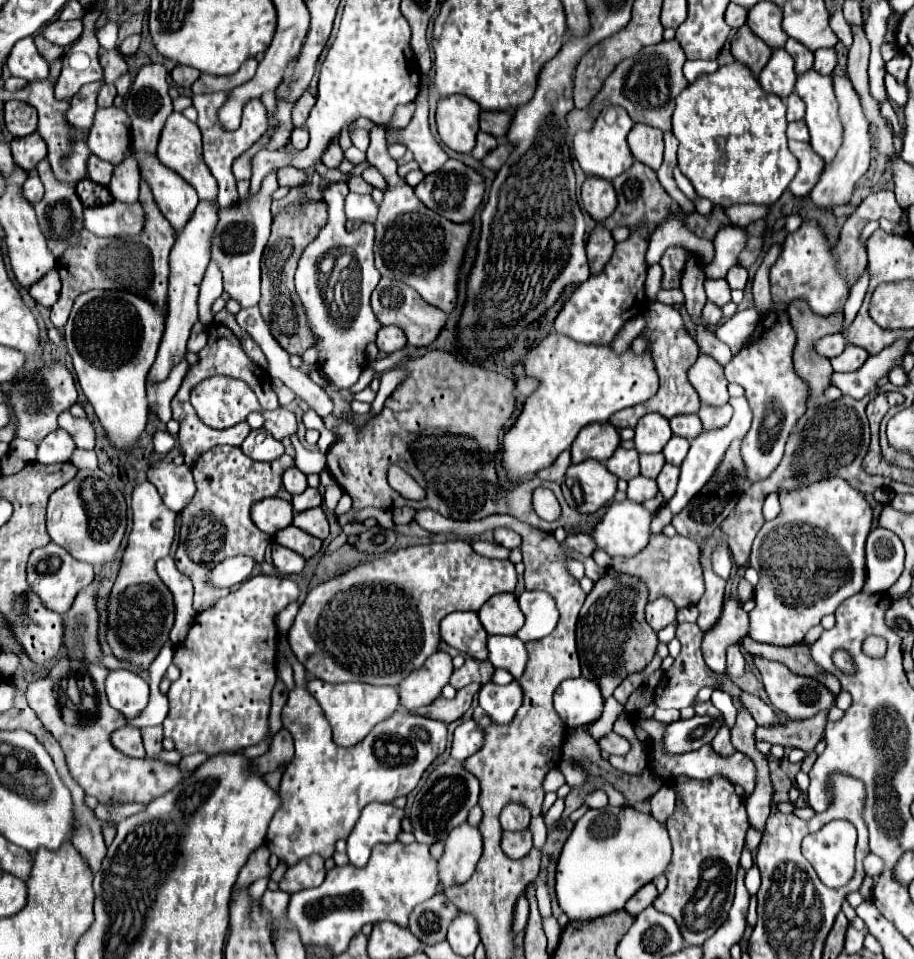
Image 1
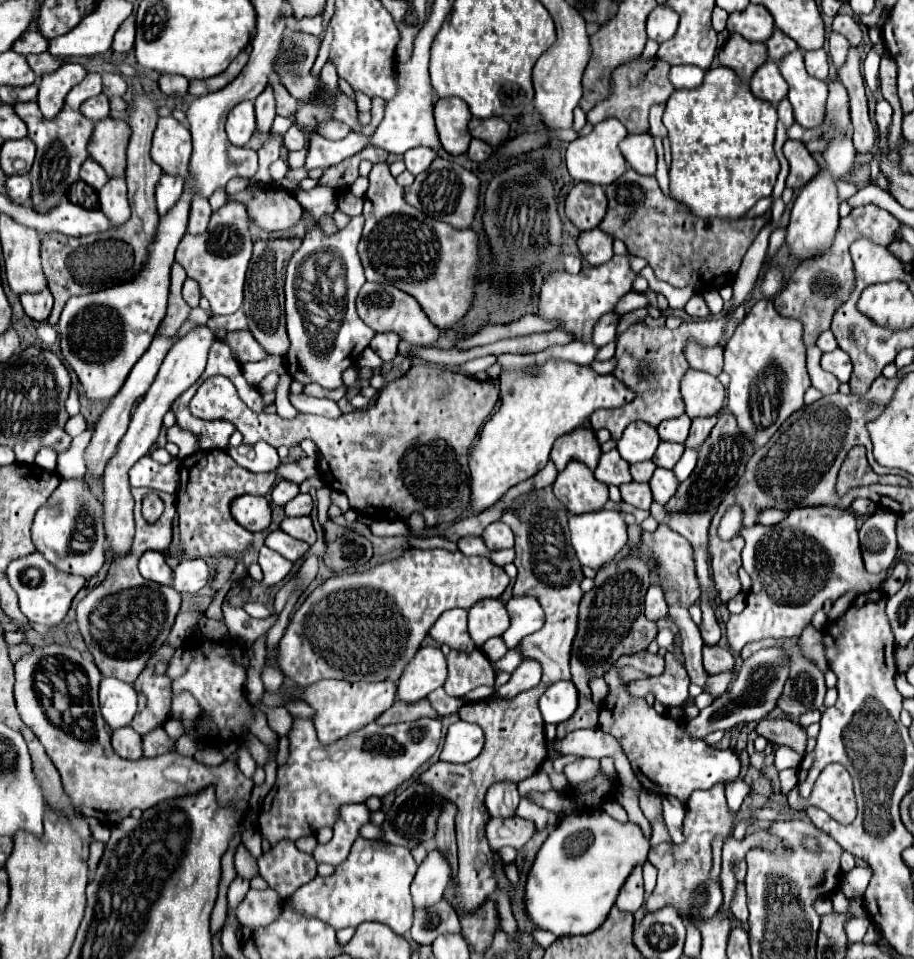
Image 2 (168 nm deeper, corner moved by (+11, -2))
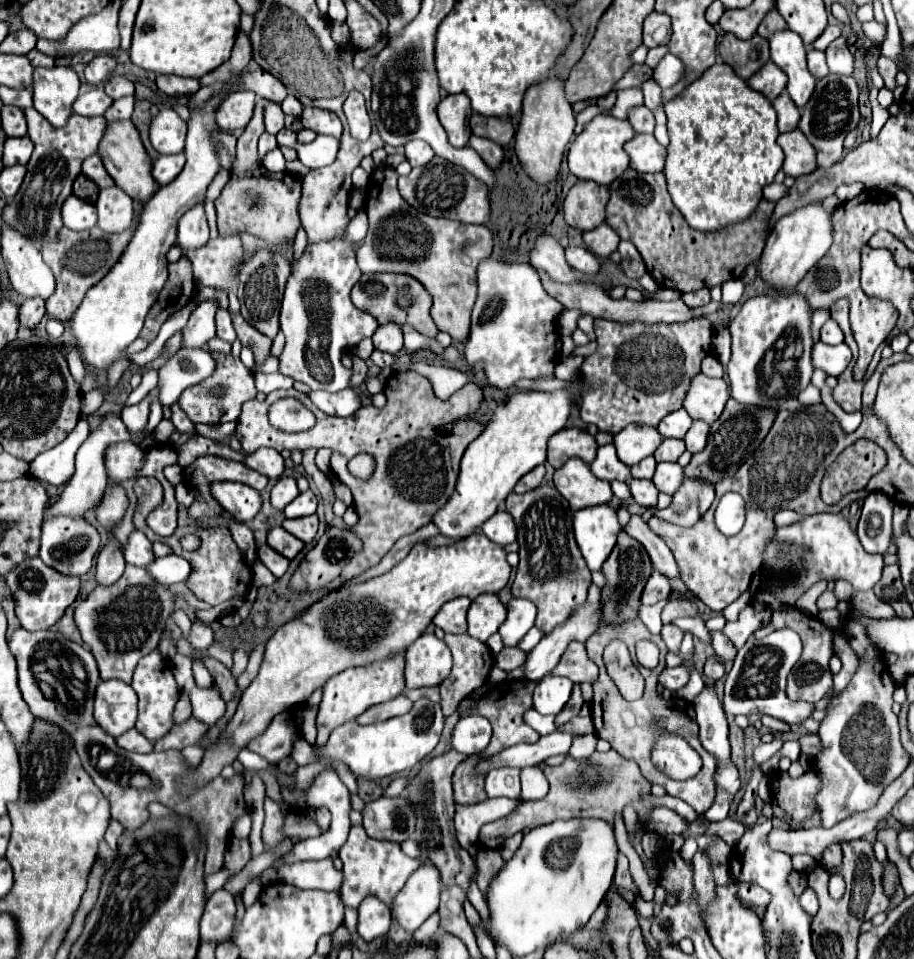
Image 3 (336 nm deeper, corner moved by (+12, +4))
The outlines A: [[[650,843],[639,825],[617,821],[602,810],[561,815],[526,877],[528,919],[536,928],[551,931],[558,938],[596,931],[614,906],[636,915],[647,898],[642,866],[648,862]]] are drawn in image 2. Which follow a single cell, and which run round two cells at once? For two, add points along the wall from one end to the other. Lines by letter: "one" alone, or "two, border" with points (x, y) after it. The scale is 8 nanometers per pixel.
A: two, border (641, 866), (637, 865), (620, 886), (614, 902), (615, 905)

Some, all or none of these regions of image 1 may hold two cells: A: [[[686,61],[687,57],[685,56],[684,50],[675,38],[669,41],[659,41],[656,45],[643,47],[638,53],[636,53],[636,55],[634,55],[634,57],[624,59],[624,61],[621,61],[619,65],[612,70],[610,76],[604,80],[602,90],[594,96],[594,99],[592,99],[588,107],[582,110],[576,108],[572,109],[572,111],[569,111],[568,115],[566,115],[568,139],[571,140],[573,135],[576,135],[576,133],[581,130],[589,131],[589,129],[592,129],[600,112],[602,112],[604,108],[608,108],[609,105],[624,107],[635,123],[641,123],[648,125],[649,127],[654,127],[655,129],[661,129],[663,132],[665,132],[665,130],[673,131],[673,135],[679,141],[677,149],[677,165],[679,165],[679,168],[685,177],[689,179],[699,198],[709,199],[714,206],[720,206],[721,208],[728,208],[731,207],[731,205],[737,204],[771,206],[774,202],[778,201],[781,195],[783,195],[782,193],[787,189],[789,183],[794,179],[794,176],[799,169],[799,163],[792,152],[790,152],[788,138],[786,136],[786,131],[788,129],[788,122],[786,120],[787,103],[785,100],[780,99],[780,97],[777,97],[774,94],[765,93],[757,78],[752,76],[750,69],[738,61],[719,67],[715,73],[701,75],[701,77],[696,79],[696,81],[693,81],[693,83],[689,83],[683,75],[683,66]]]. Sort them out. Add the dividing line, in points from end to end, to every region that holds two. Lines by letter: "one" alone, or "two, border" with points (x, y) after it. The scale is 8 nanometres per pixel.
A: two, border (689, 84), (675, 97), (670, 122), (671, 129)

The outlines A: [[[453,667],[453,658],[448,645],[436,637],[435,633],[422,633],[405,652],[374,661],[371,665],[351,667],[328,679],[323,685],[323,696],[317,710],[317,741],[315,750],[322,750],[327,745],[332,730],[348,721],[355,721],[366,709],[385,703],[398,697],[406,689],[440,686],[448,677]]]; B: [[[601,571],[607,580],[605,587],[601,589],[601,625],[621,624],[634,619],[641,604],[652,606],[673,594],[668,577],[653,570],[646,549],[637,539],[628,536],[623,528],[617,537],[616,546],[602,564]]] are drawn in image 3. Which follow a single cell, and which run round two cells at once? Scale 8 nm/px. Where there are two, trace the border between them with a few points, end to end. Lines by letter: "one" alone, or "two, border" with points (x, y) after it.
A: two, border (405, 652), (403, 675), (406, 688)
B: two, border (653, 570), (641, 590), (639, 596), (641, 603)

